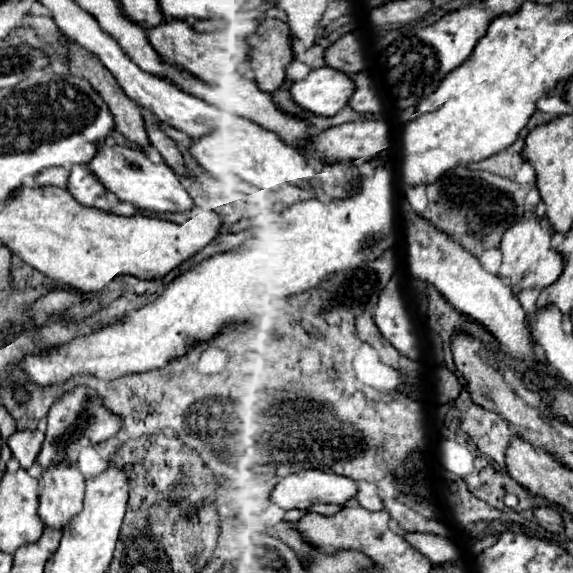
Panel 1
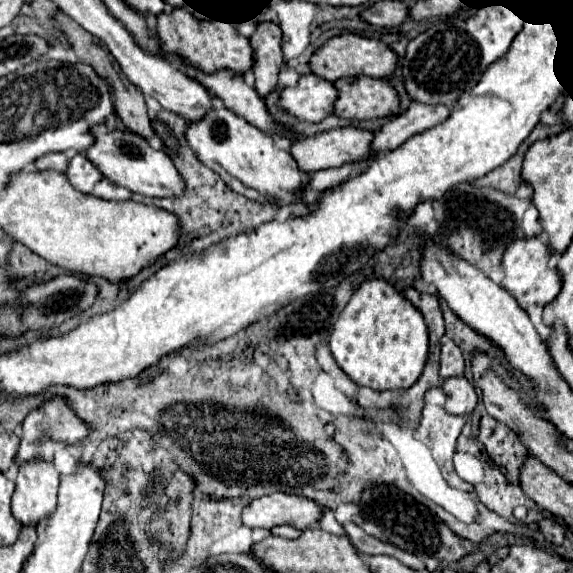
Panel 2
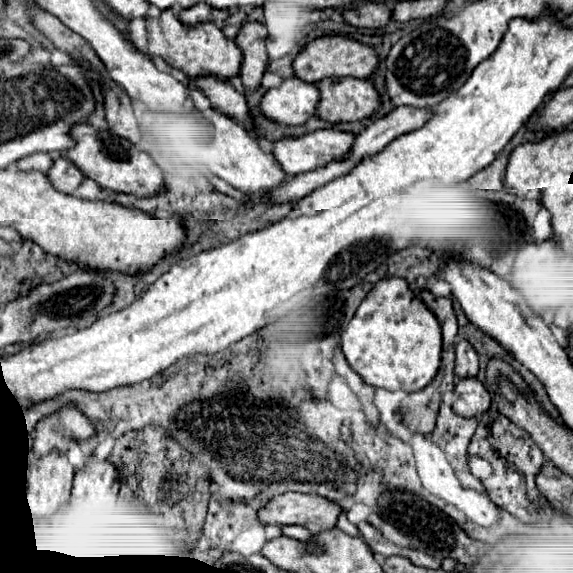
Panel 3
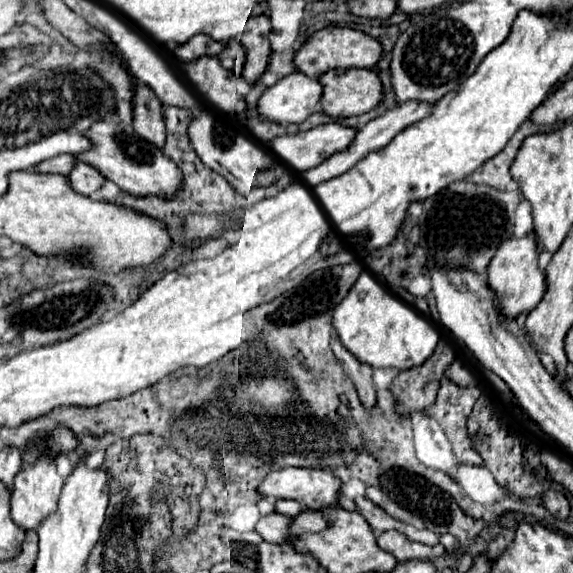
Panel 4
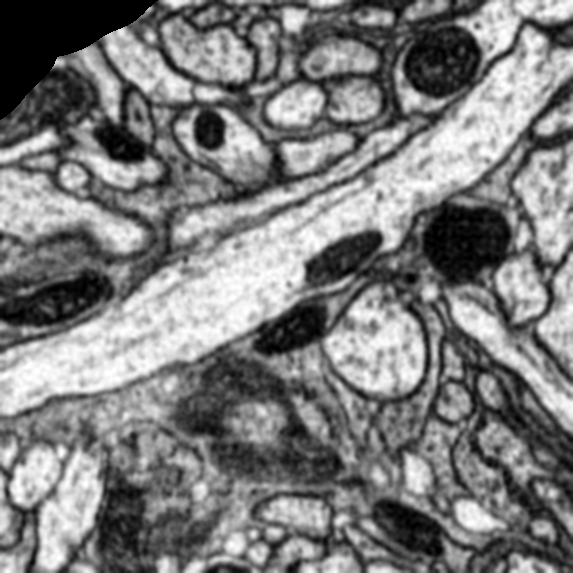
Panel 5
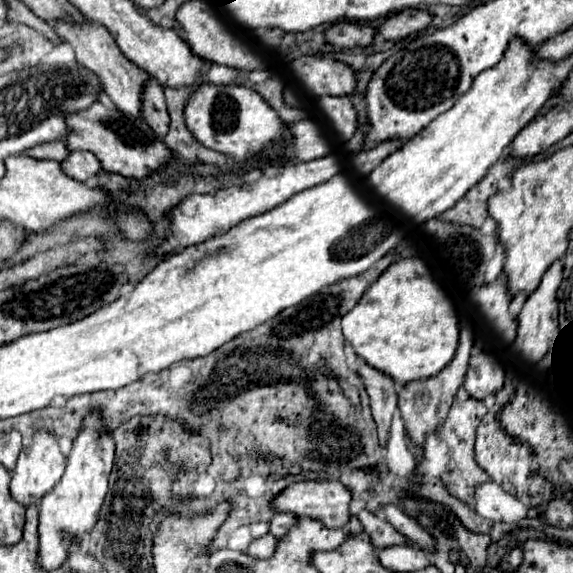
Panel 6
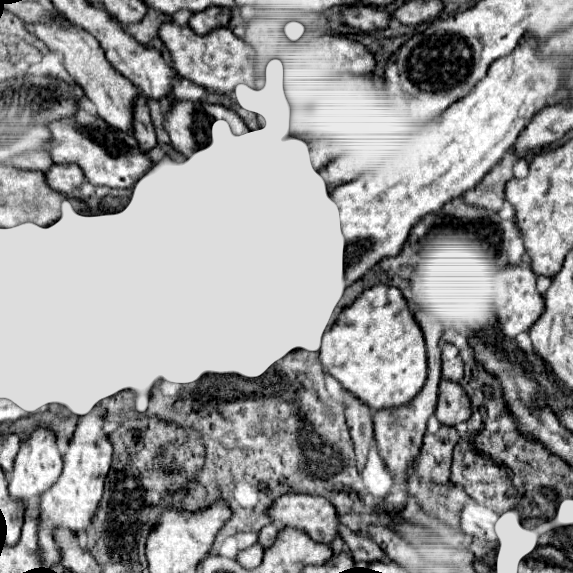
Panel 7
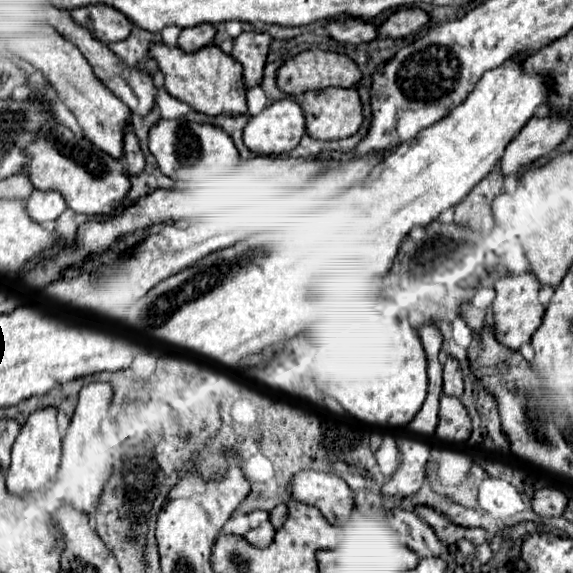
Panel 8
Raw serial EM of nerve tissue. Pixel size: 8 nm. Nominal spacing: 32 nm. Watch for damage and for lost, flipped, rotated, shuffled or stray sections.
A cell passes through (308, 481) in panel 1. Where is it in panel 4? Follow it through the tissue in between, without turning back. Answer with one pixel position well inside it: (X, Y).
(315, 488)

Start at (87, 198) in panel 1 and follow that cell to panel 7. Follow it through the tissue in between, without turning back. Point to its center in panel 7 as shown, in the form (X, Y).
(65, 178)

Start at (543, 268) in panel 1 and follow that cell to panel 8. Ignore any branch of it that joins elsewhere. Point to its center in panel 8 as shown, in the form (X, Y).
(517, 314)

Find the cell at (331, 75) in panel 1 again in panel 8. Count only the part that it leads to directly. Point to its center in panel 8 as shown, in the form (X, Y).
(280, 128)

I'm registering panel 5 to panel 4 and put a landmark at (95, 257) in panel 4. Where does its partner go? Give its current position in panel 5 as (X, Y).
(87, 252)

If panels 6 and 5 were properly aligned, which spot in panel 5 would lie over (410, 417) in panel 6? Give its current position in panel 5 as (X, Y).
(386, 439)

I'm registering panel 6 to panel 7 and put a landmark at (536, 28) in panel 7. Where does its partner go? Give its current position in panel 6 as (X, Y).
(524, 38)

